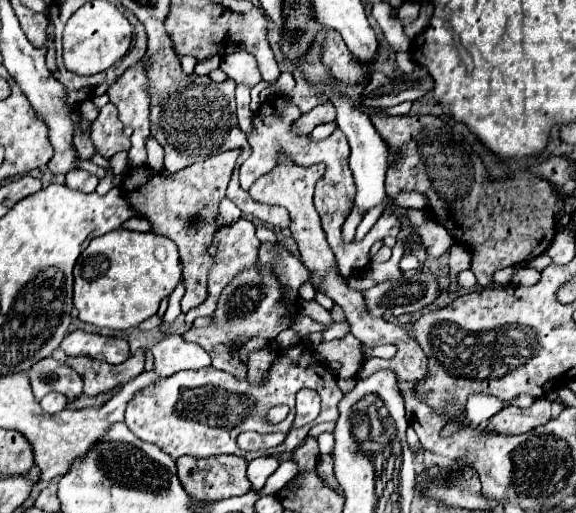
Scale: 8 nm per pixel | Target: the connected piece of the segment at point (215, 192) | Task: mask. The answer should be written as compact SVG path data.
M234 149L212 155L206 158L206 161L196 162L176 173L170 173L166 169L154 171L148 165L138 165L126 173L120 185L130 207L140 217L150 221L152 231L156 235L172 239L178 245L184 279L182 283L186 289L180 301L182 313L188 313L190 309L198 307L208 295L208 273L216 265L214 257L208 253L208 247L212 245L216 233L220 231L218 205L226 196L226 189L240 152L239 149Z

